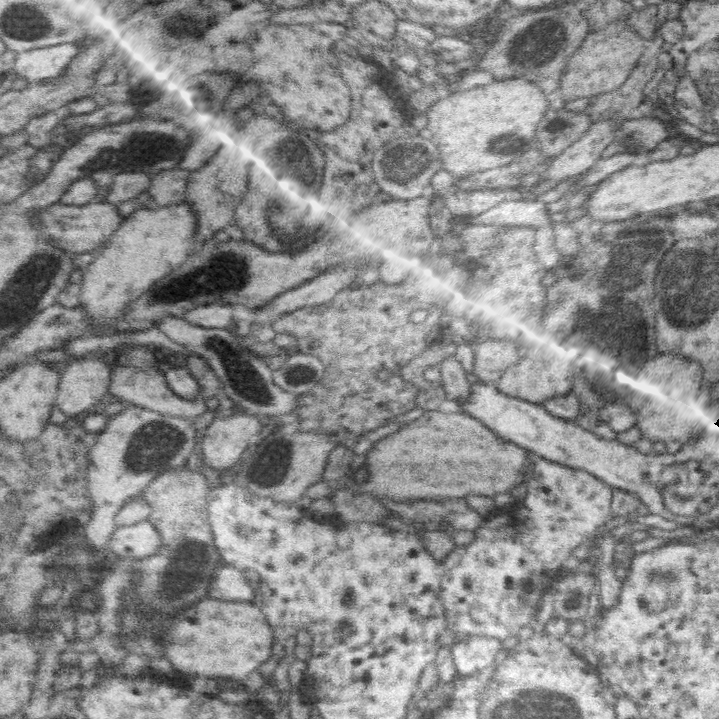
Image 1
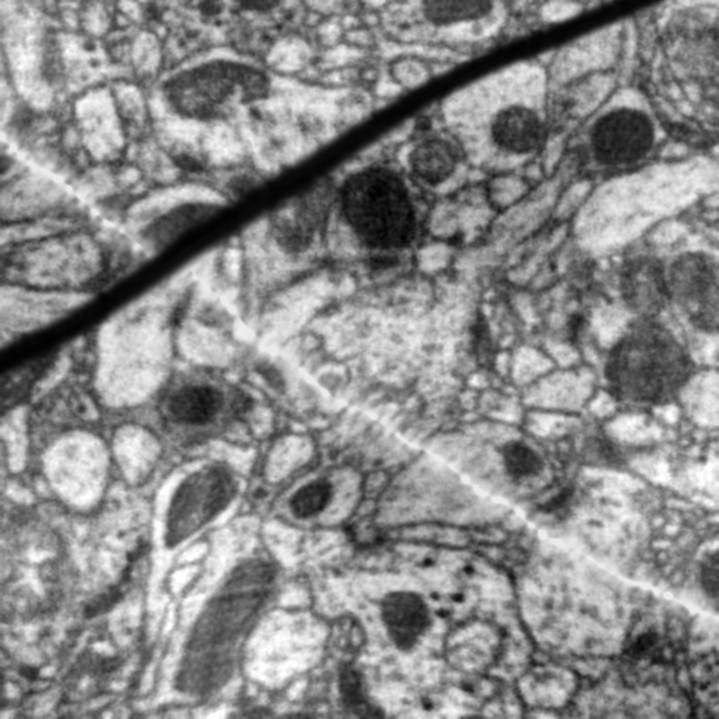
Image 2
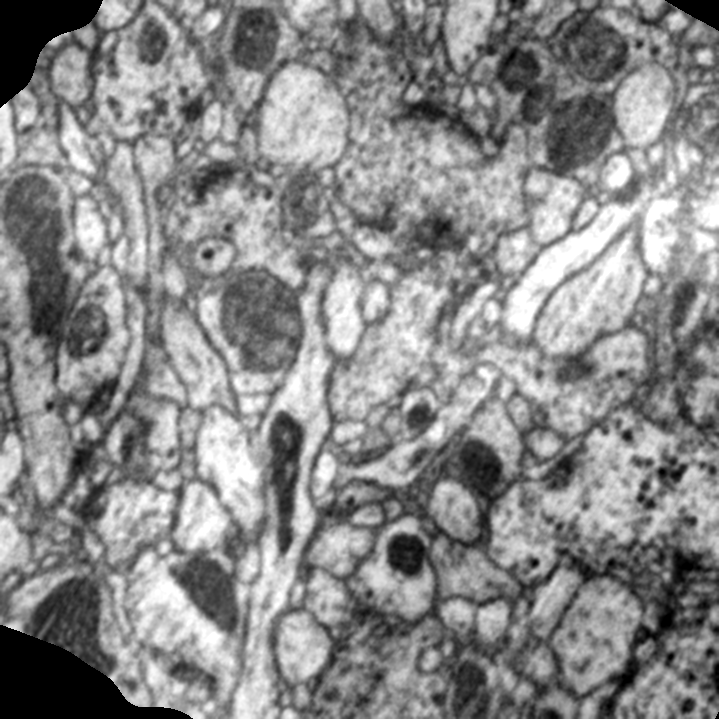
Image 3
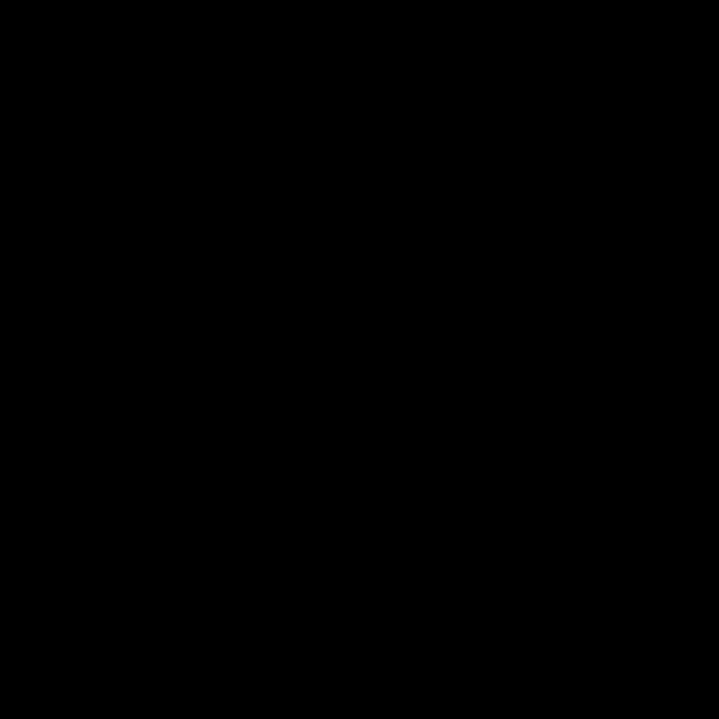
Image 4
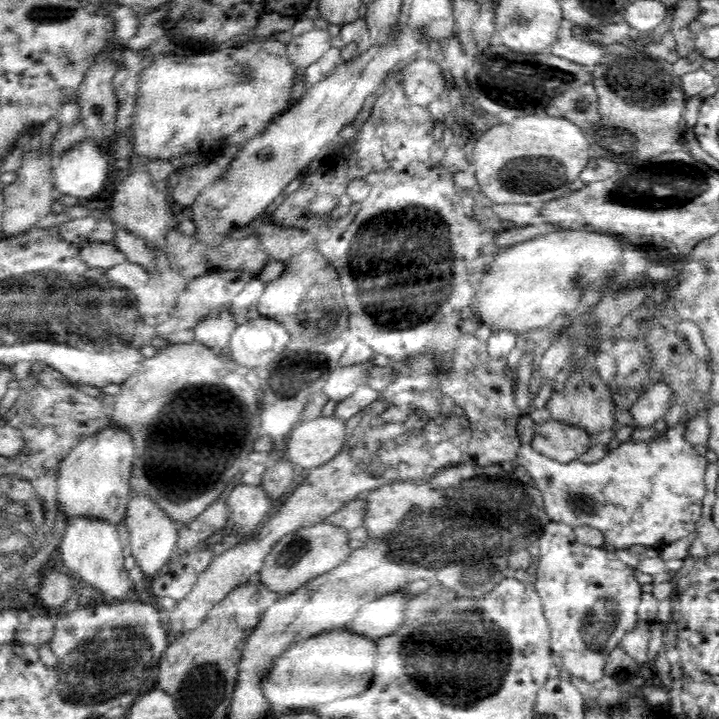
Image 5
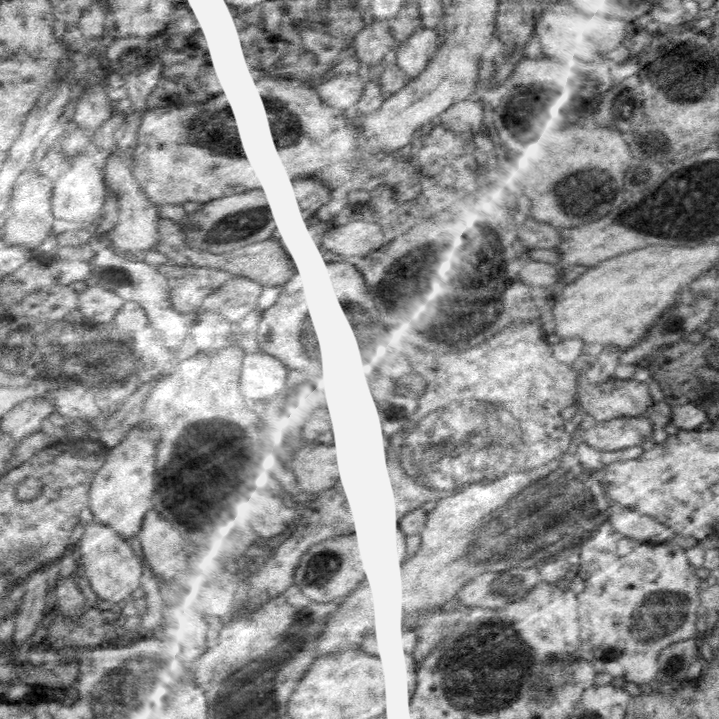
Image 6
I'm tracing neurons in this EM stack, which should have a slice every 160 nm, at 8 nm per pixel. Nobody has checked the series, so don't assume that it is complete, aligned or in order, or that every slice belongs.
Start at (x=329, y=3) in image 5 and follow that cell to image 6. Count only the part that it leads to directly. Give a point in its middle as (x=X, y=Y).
(x=375, y=41)

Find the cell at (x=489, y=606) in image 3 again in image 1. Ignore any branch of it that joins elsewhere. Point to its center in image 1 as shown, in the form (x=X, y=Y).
(x=137, y=542)

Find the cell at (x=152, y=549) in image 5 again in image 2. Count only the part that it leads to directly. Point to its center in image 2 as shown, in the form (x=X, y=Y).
(x=134, y=449)

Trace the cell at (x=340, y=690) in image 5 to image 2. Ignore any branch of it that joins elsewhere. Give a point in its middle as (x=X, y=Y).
(x=283, y=642)

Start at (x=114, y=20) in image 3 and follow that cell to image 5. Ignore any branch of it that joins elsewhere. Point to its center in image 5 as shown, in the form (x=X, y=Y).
(x=529, y=18)

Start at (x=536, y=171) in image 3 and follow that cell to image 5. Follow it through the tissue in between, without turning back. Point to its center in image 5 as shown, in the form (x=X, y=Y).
(x=558, y=442)

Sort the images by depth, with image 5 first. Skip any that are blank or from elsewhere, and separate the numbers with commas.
5, 6, 2, 1, 3

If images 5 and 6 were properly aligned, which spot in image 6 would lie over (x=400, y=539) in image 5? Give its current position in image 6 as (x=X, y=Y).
(x=445, y=553)

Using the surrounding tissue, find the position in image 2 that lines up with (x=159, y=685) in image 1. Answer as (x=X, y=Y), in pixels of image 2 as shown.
(x=214, y=710)

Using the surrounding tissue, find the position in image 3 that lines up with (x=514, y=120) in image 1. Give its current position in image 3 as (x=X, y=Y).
(x=322, y=94)

